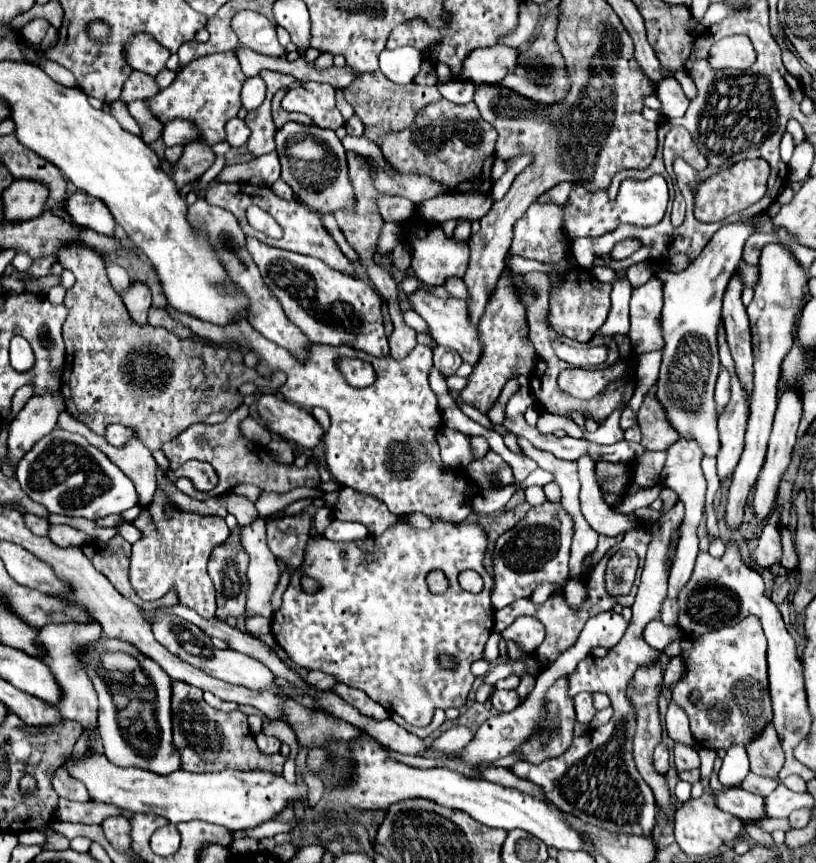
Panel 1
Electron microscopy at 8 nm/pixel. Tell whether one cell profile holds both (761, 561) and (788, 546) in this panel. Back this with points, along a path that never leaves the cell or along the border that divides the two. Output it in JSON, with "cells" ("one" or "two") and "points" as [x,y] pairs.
{"cells":"two","points":[[781,524],[779,528],[779,532],[781,535],[781,544],[783,549],[781,563]]}

